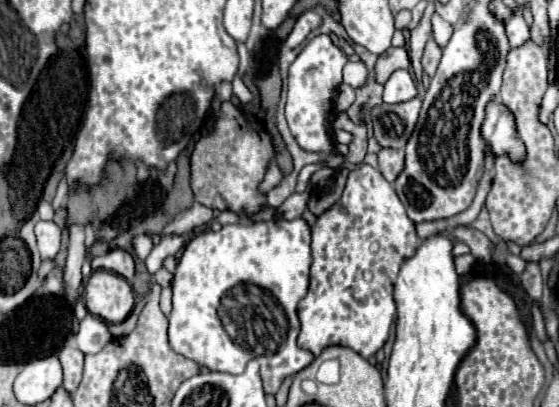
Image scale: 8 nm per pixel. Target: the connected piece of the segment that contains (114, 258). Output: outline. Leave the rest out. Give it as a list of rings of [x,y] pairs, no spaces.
[[[111,249],[103,257],[93,257],[91,267],[93,267],[93,271],[97,271],[97,269],[113,271],[113,273],[125,277],[127,281],[131,281],[135,274],[133,255],[129,251],[123,251],[123,249]]]

